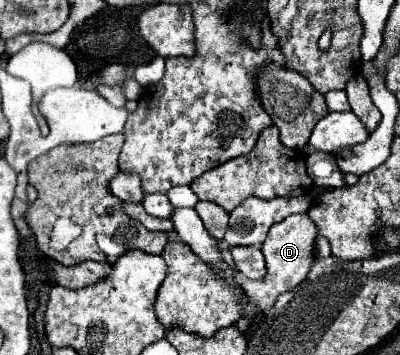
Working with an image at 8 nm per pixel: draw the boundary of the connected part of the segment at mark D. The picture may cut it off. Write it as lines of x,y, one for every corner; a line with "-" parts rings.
308,213
290,215
270,227
268,237
262,245
262,253
266,257
266,267
268,267
266,277
262,281
240,279
240,287
246,291
246,295
250,297
250,303
254,303
258,313
268,311
274,305
278,295
294,289
296,285
300,285
306,279
306,275
312,267
312,261
316,259
316,255
314,255
316,235
318,235
318,229
316,229
314,221
308,217

